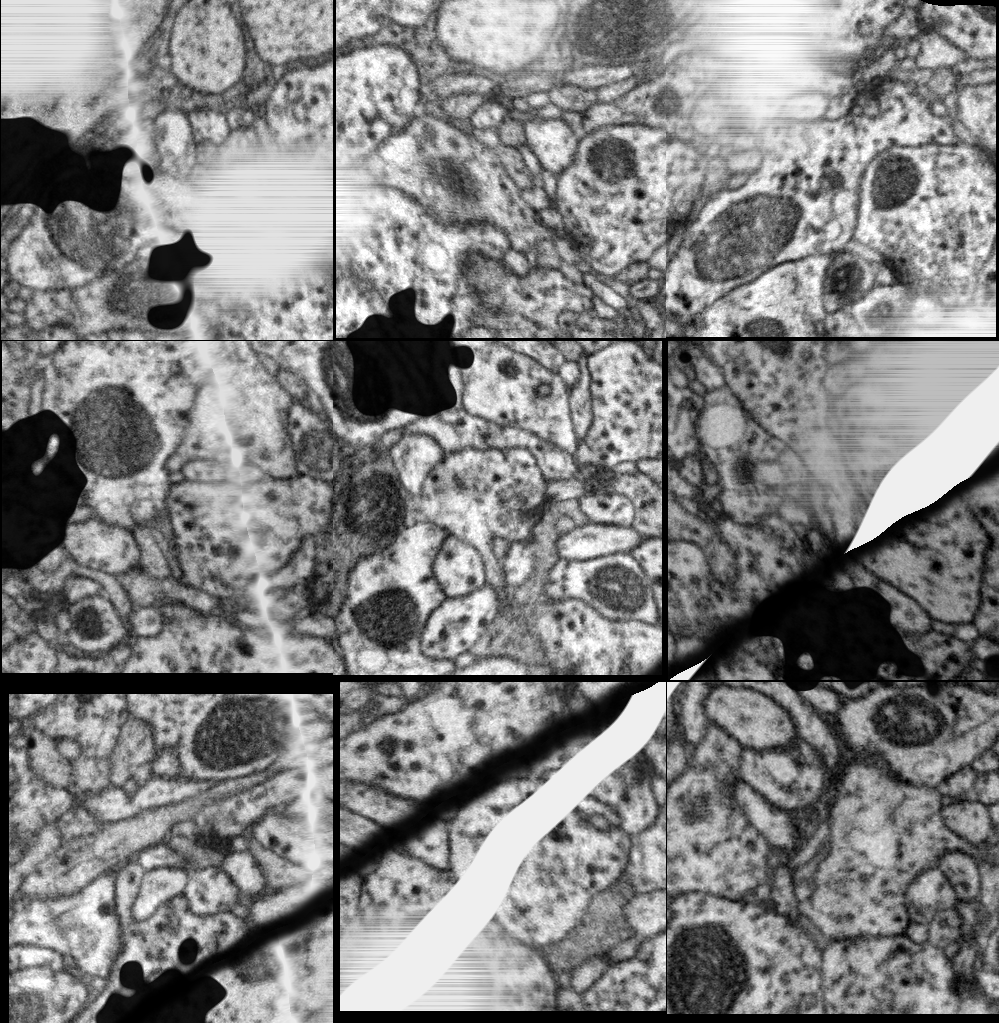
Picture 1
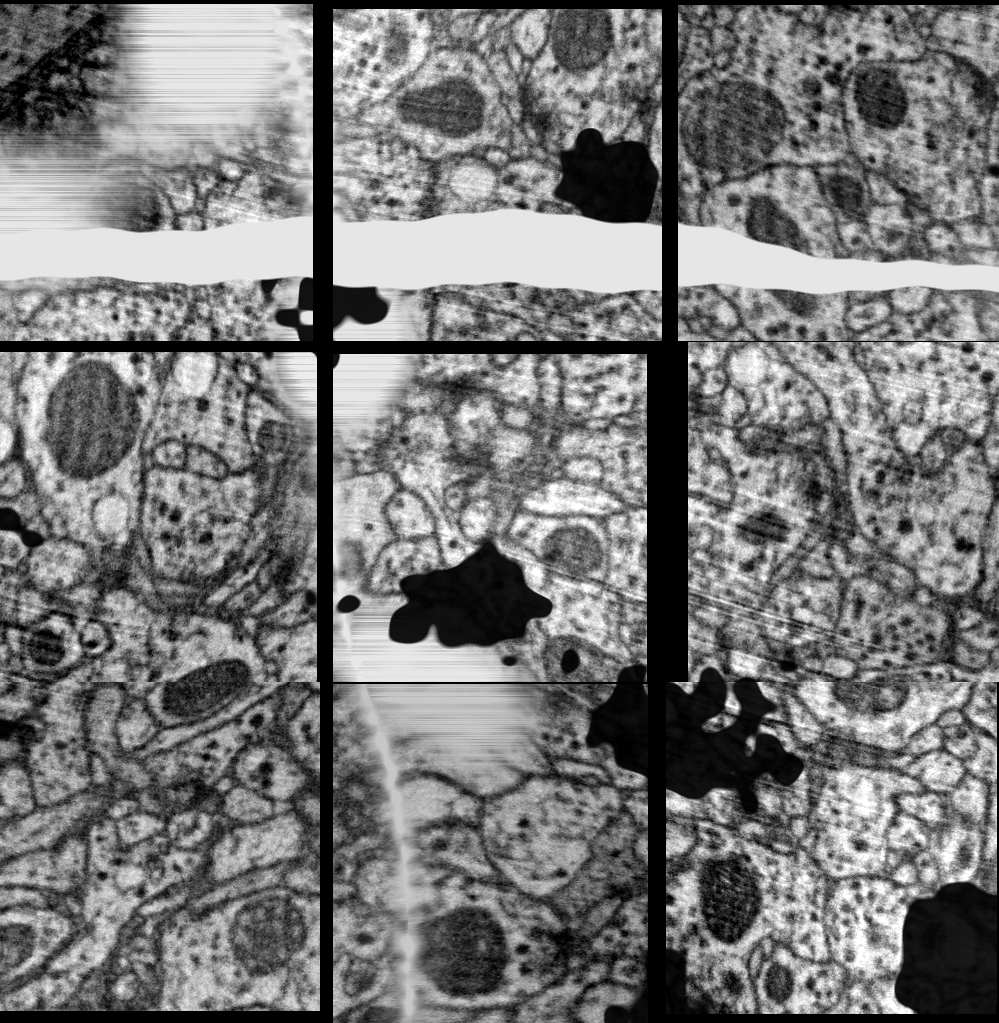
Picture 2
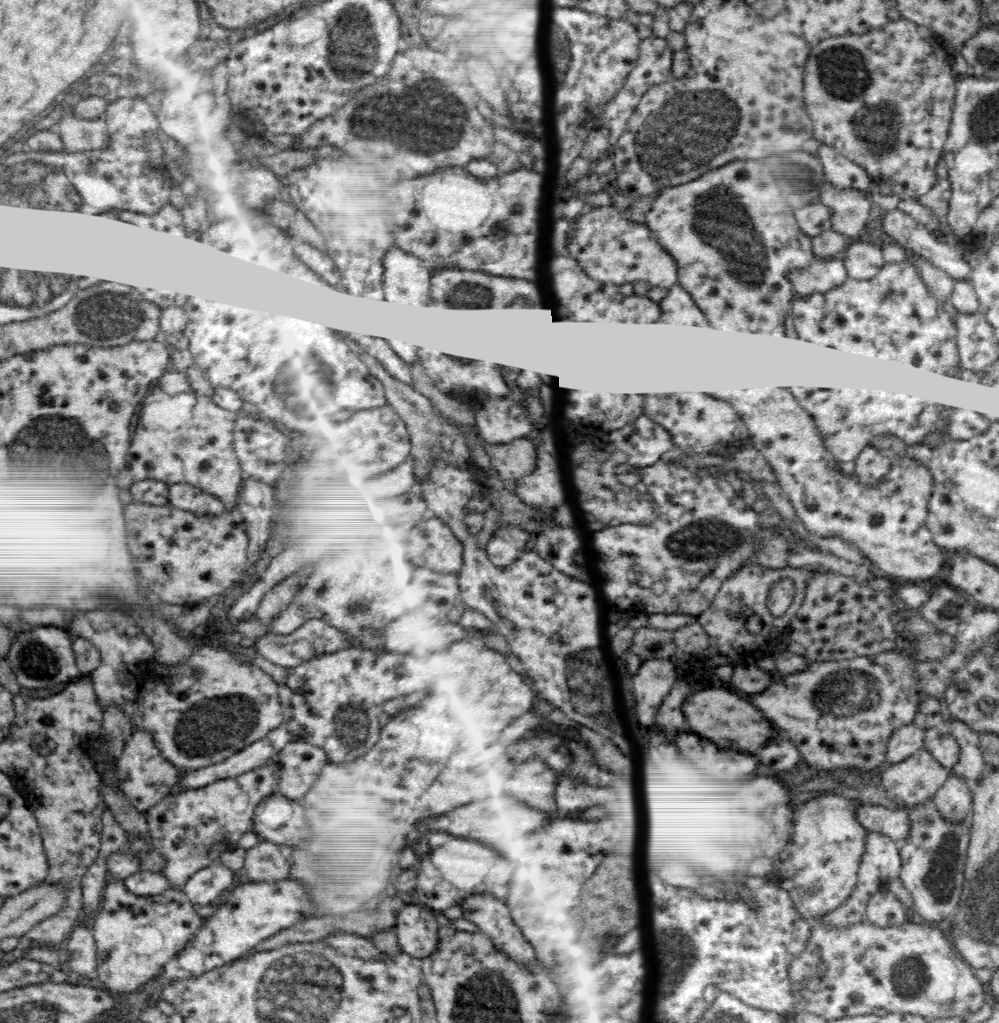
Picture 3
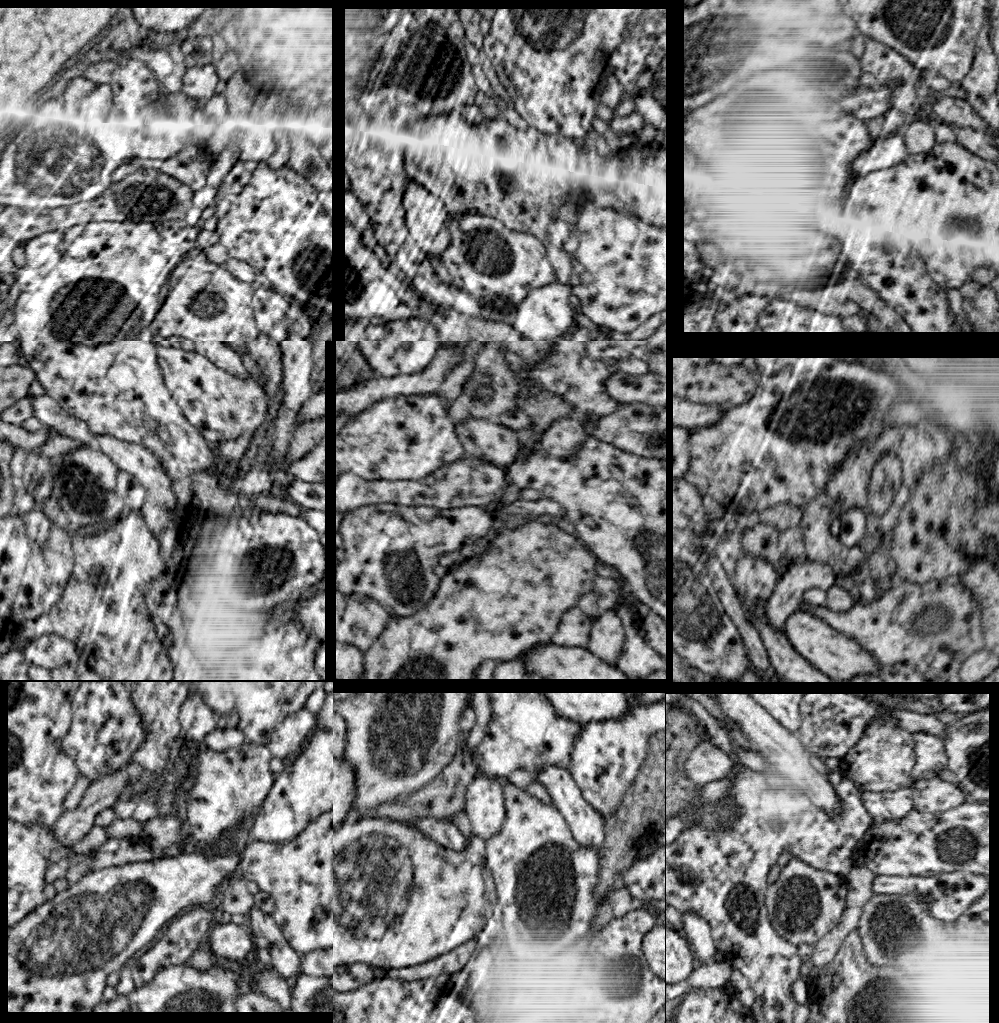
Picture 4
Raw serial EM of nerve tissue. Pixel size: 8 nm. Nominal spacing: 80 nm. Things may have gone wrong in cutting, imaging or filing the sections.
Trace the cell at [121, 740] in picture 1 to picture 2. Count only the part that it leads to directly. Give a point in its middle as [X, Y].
[107, 702]

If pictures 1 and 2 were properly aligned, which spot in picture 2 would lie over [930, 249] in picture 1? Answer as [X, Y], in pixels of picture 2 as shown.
[930, 167]

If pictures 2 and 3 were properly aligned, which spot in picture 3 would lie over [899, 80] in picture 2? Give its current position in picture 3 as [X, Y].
[867, 55]

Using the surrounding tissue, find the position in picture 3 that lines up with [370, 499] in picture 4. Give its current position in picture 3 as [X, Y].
[330, 648]

